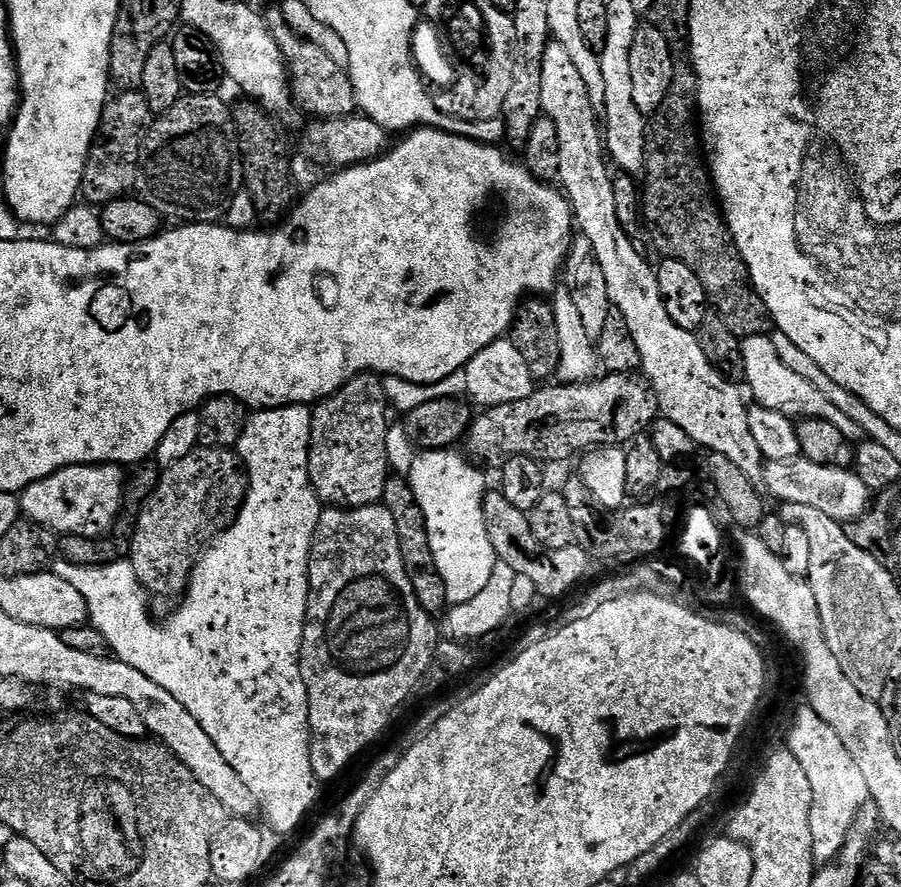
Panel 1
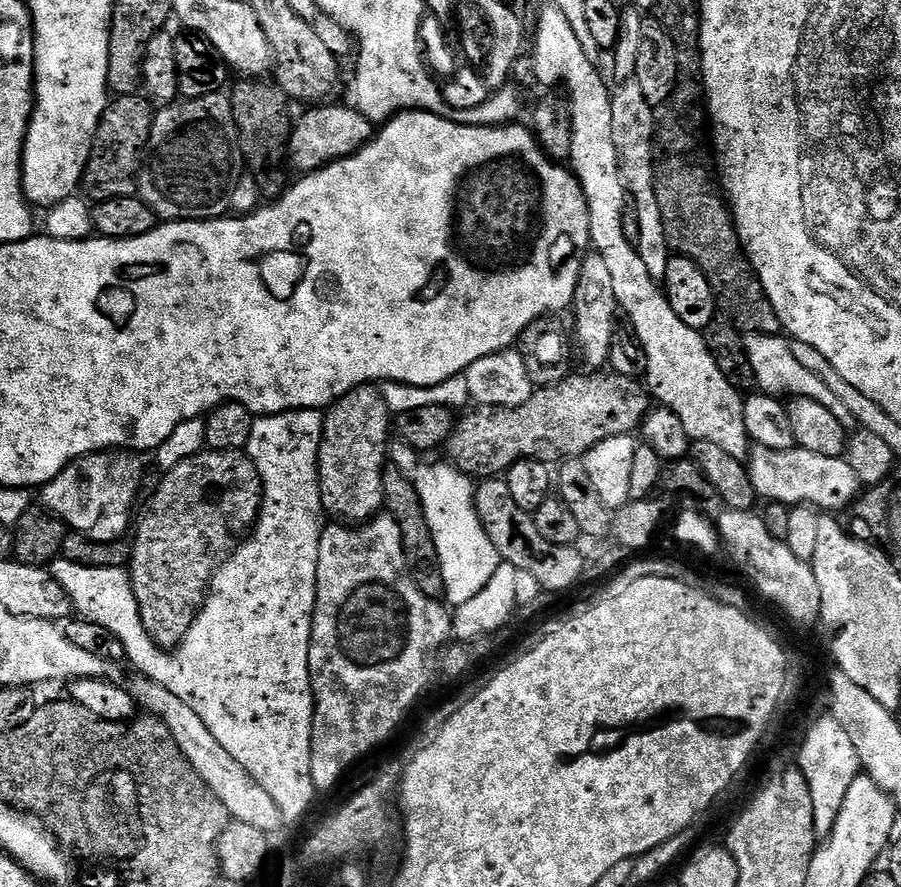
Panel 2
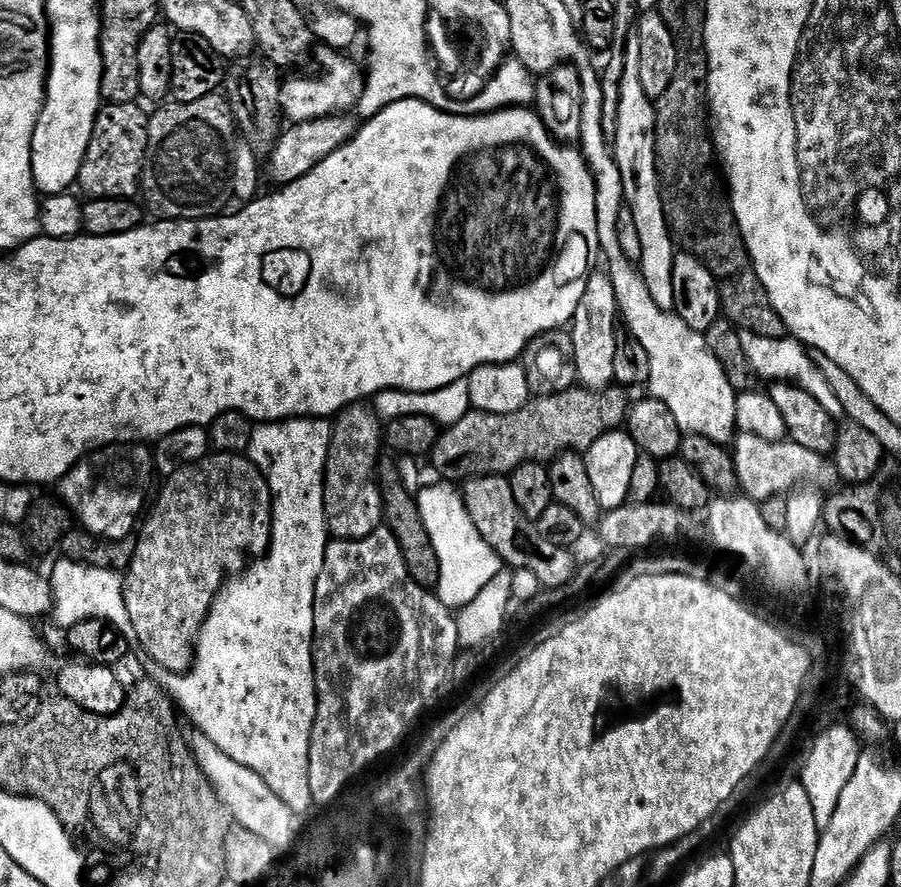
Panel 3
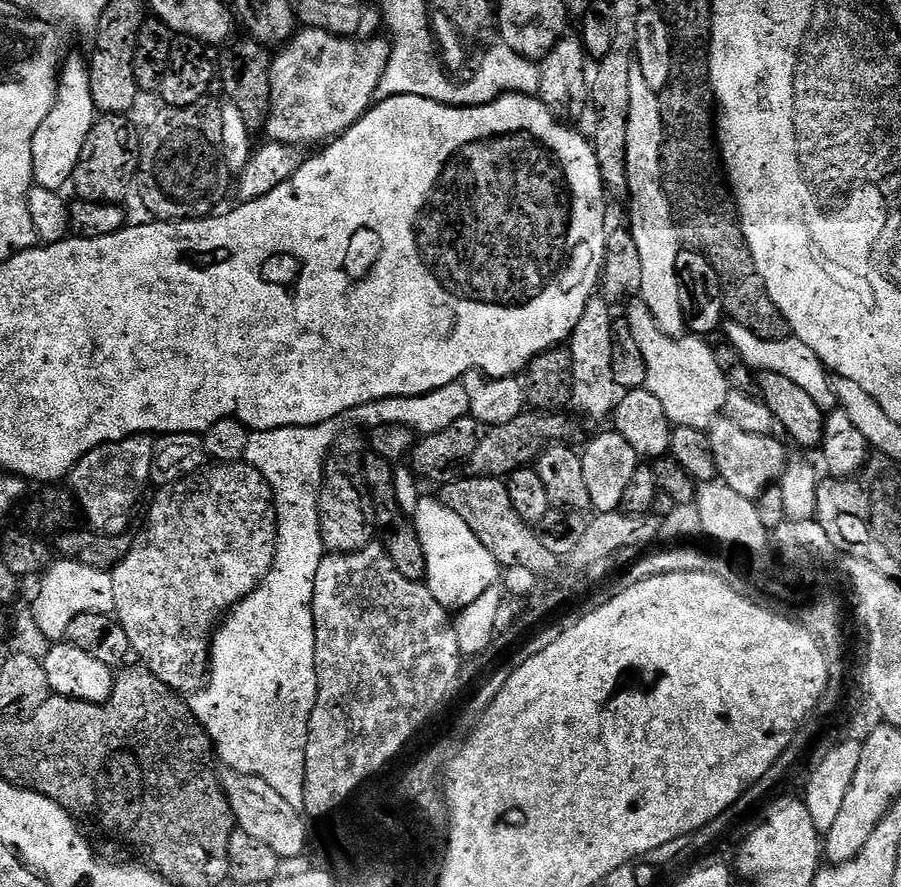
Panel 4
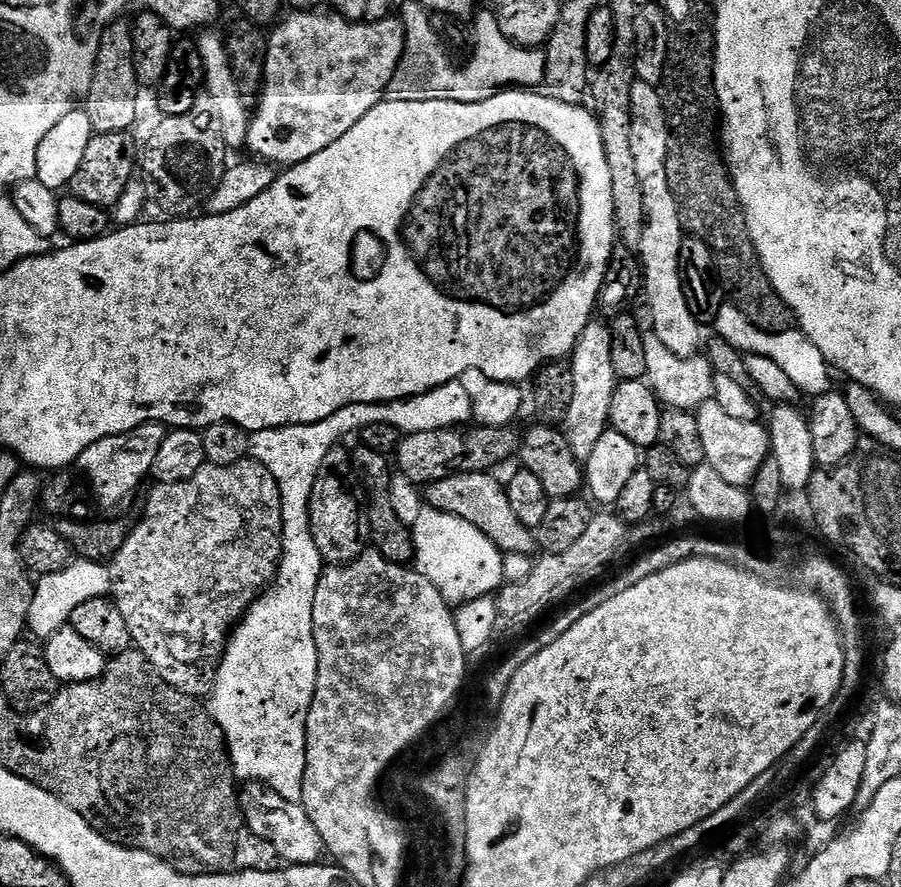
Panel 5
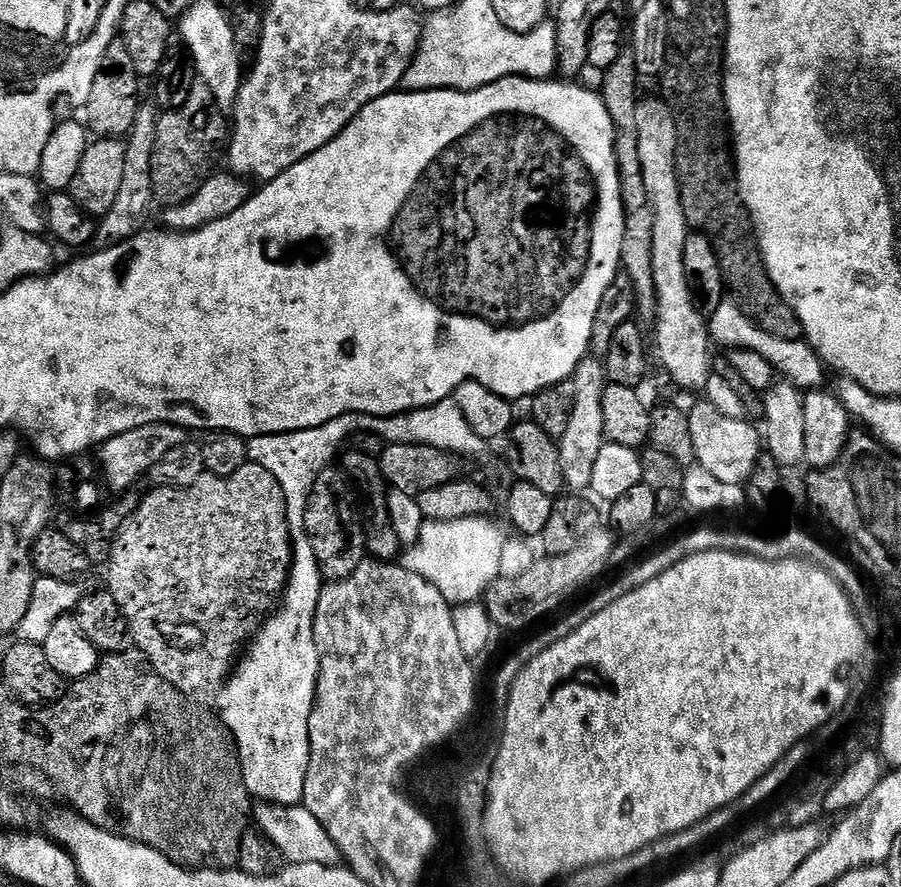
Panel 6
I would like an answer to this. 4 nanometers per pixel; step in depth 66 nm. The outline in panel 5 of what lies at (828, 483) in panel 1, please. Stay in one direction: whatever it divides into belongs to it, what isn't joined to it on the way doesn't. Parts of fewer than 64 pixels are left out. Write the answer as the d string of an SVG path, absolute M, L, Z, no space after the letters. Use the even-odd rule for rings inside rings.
M715 398L710 399L695 409L698 422L698 434L702 434L702 450L706 463L731 486L747 489L754 474L764 465L770 456L770 432L763 423L741 422L730 418L718 406Z

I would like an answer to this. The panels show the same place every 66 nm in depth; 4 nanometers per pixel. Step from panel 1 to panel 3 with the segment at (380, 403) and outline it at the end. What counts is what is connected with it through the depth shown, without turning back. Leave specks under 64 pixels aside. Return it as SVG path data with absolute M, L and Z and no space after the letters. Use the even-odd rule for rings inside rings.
M363 403L353 404L351 408L345 408L343 412L335 417L334 423L330 428L330 435L327 437L328 457L324 463L324 517L328 520L328 531L337 540L361 540L366 538L366 534L370 534L376 528L384 524L384 503L380 497L380 485L376 479L376 466L381 459L382 453L382 424L378 419L375 411L371 407L365 406Z

